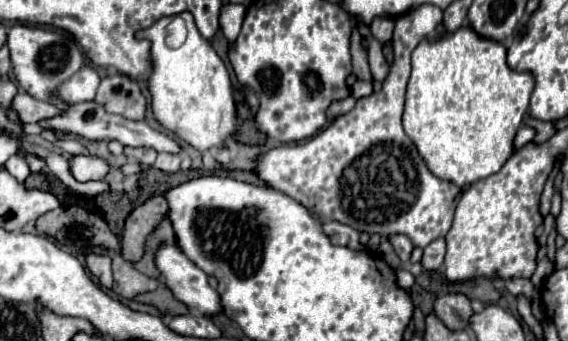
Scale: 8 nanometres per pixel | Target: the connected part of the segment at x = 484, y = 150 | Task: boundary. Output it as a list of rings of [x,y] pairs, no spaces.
[[[461,26],[453,34],[443,32],[433,40],[425,38],[413,50],[411,78],[403,112],[403,128],[417,146],[417,152],[425,160],[427,168],[437,178],[449,180],[461,188],[495,174],[513,154],[513,138],[523,124],[529,108],[529,96],[535,86],[529,72],[513,72],[507,66],[507,50],[501,42],[483,36],[469,38],[467,34],[473,34],[473,28]]]

